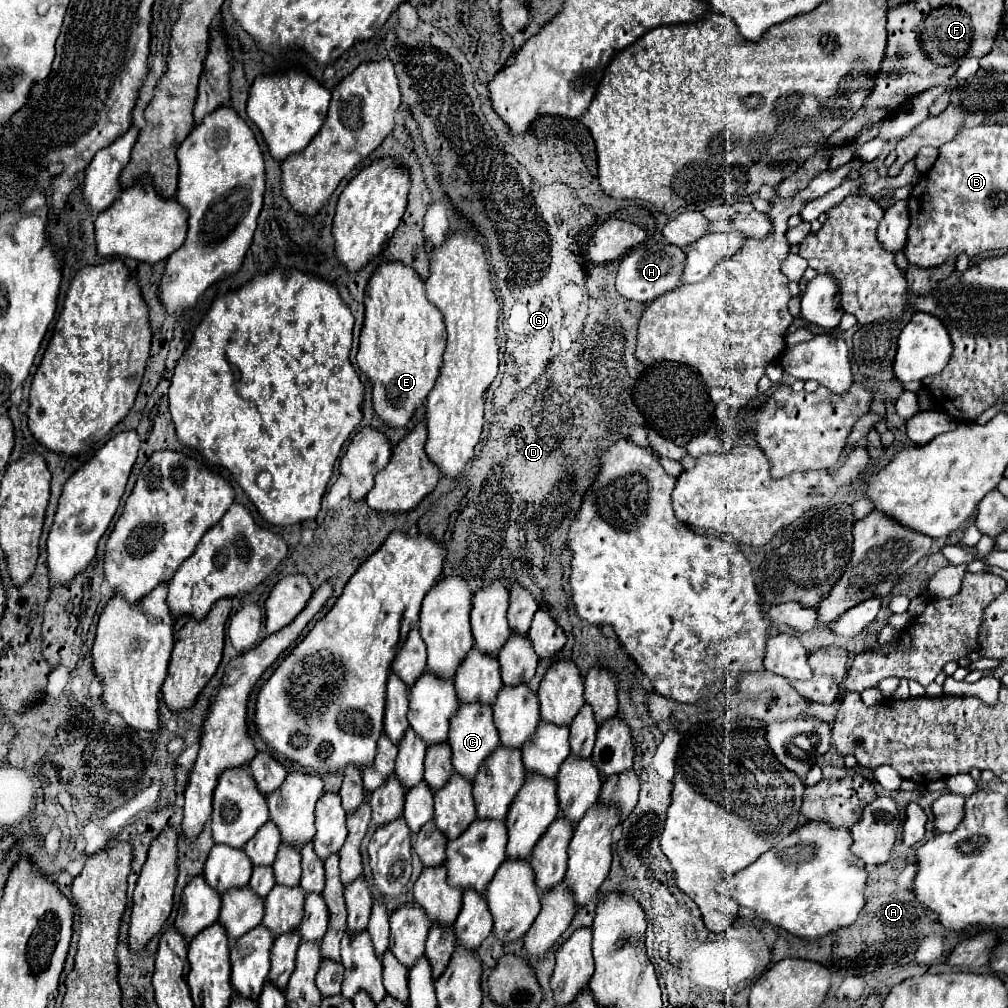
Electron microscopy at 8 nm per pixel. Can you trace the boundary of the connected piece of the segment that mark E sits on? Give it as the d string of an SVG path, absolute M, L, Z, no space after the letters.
M386 263L372 275L366 287L364 305L366 305L366 319L360 333L356 363L358 363L358 369L372 383L372 403L374 403L376 415L388 427L404 429L410 423L414 411L426 401L428 393L434 389L436 377L440 377L440 365L442 365L444 341L446 341L442 313L428 301L424 283L416 275L416 271L402 263Z

